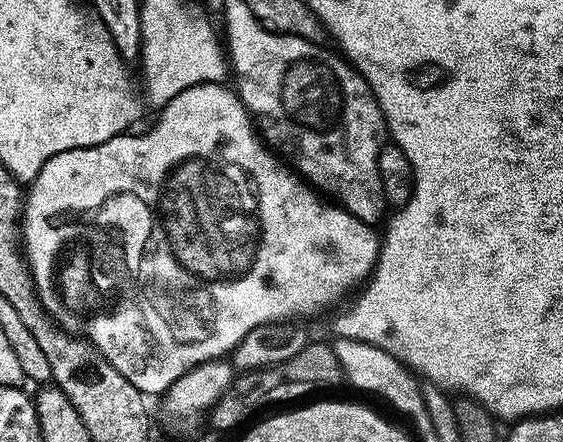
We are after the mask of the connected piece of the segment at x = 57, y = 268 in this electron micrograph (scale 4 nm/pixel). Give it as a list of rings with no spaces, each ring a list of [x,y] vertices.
[[[200,84],[188,88],[171,103],[164,105],[162,112],[165,113],[158,118],[157,125],[142,136],[116,136],[111,138],[111,142],[103,142],[103,146],[67,150],[51,158],[51,162],[47,162],[41,173],[28,185],[23,200],[23,251],[29,271],[33,274],[33,283],[42,297],[51,295],[53,291],[61,292],[61,296],[51,297],[49,304],[47,300],[48,311],[57,312],[64,304],[67,311],[77,311],[85,323],[88,343],[112,368],[119,370],[119,374],[123,374],[131,386],[149,398],[164,397],[168,389],[175,386],[175,382],[199,365],[228,357],[247,338],[247,334],[259,327],[280,325],[301,318],[297,316],[317,316],[335,307],[344,296],[352,297],[372,277],[383,243],[382,237],[378,233],[376,236],[373,233],[376,231],[370,225],[364,224],[336,203],[326,202],[296,171],[286,167],[270,151],[259,135],[245,103],[232,87]]]

